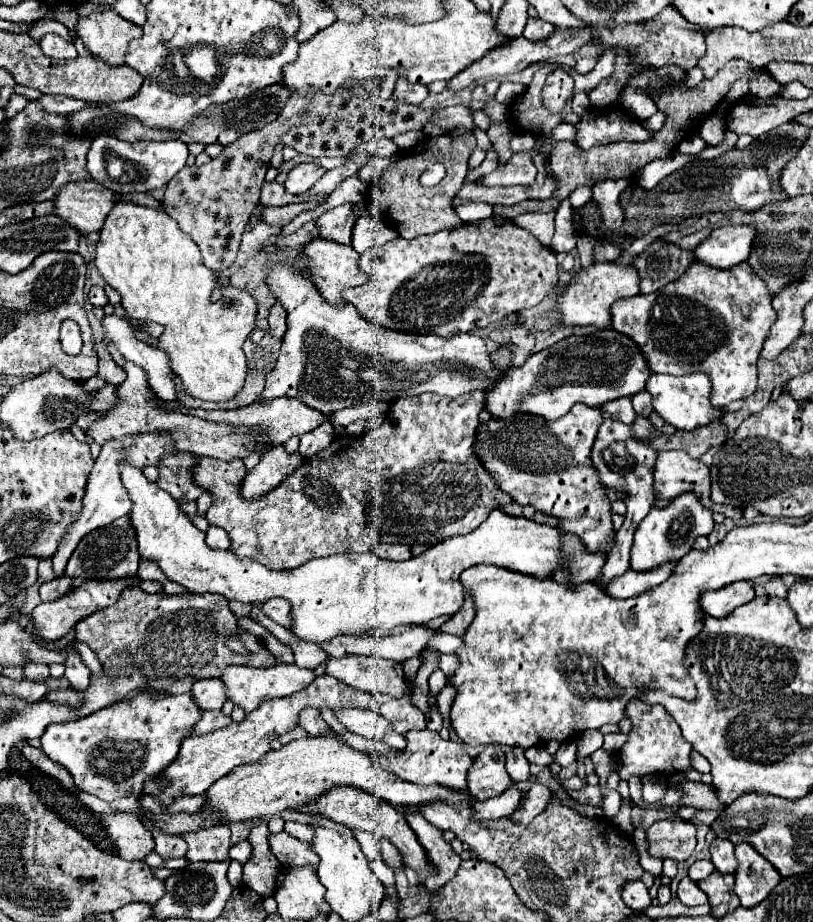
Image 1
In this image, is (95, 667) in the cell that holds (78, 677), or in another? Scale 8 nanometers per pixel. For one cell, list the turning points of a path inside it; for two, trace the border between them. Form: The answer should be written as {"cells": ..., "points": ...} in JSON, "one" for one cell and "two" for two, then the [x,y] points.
{"cells":"two","points":[[73,645],[74,648],[77,650],[78,654],[80,655],[82,662],[89,668],[92,674]]}

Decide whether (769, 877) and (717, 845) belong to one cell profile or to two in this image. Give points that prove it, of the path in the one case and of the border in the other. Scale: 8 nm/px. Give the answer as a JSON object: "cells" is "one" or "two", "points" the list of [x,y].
{"cells":"two","points":[[734,845],[735,856],[738,860],[738,870],[736,875],[734,875]]}

